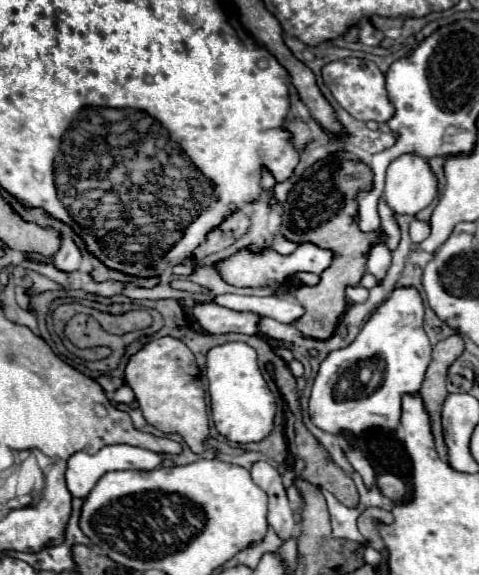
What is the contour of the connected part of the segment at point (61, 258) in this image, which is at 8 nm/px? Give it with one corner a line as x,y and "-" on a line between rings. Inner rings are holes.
69,237
69,239
63,239
61,249
59,249
57,255
53,257
55,265
57,265
61,271
75,271
75,269
79,269
81,259
83,259
81,249
79,249
79,245
75,243
75,239
71,239
71,237

